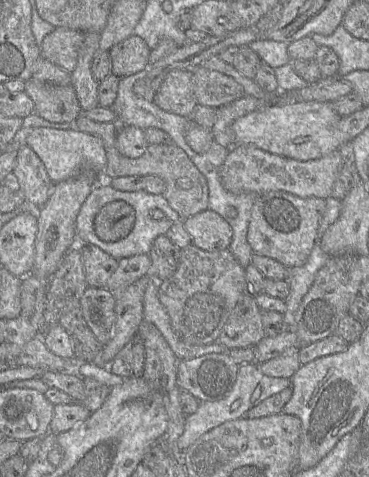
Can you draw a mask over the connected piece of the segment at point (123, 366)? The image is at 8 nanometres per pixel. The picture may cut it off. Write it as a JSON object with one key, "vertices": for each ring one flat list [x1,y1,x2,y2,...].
{"vertices":[[135,335,114,357,108,369,125,378,143,376,145,347,142,339]]}

